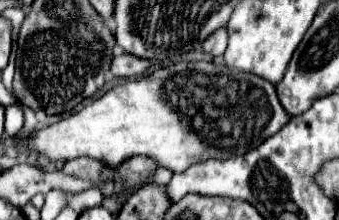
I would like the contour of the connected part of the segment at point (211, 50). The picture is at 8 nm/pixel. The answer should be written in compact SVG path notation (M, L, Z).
M225 26L215 30L215 34L211 34L203 40L203 50L211 56L221 56L225 52L225 48L227 48L227 28Z

